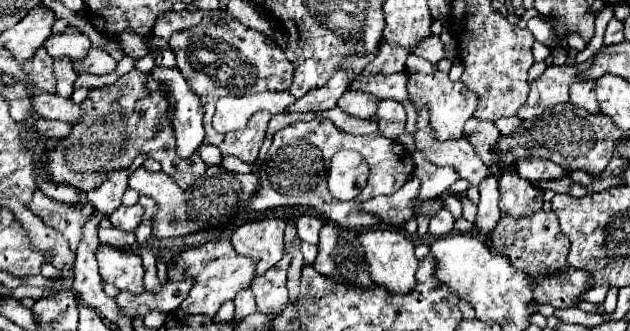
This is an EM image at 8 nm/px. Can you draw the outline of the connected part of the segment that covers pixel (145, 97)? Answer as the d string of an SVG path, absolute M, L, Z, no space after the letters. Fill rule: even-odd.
M139 69L129 71L119 77L107 89L91 89L87 99L81 103L83 123L81 127L73 125L69 137L57 145L57 149L49 151L49 177L55 183L69 183L81 191L97 189L109 171L129 169L131 161L145 153L161 164L162 171L173 177L183 190L191 187L191 183L201 177L207 165L195 153L191 159L181 159L175 153L175 135L171 125L167 123L167 99L161 91L151 93L145 89L145 75ZM164 152L173 157L164 157Z

